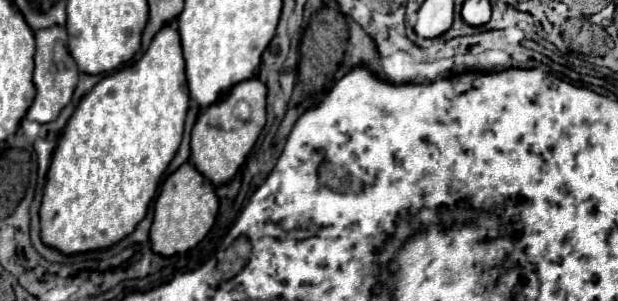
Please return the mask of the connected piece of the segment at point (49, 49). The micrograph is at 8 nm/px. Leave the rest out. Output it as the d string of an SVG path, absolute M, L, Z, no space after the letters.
M55 25L49 29L39 29L39 31L35 31L35 39L37 39L37 53L35 53L33 83L37 87L37 97L27 111L27 119L37 121L37 123L51 123L59 117L61 109L71 101L71 95L73 95L75 85L77 85L79 69L67 51L65 27Z

